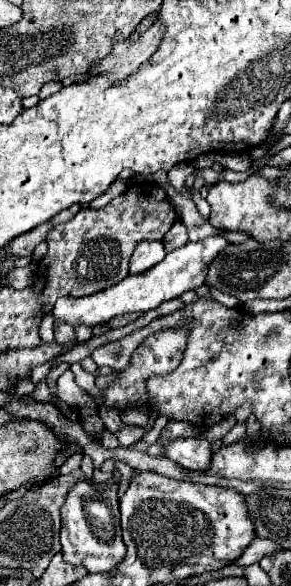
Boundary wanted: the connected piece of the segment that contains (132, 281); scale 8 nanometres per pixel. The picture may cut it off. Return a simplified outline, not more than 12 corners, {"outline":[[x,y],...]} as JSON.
{"outline":[[225,229],[93,297],[59,297],[55,321],[95,327],[205,283]]}

